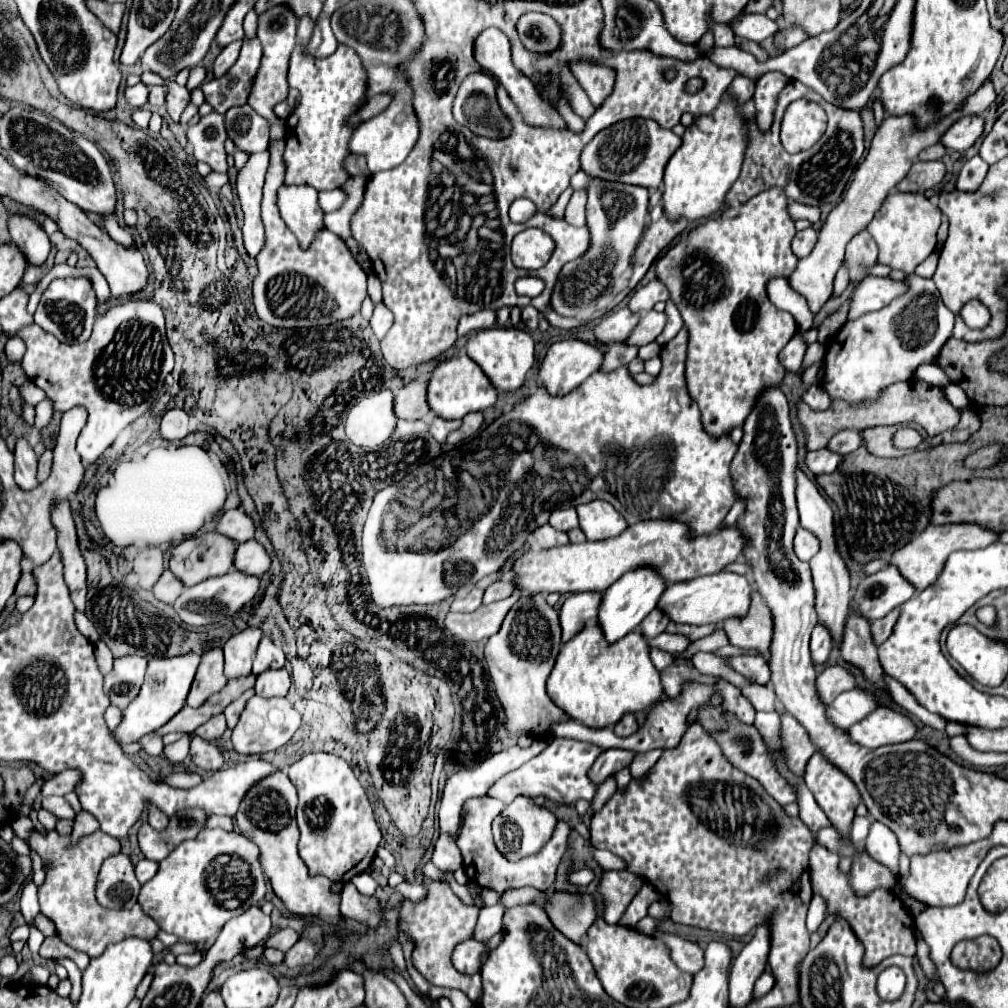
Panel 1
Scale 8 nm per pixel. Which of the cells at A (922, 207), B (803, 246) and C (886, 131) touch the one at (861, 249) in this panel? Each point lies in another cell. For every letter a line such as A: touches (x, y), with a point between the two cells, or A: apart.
A: touches (875, 242)
B: apart
C: touches (850, 240)

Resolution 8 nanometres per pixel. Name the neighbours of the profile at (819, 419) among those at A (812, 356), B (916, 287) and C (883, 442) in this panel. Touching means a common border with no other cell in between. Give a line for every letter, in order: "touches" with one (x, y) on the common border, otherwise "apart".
A: apart
B: touches (872, 399)
C: touches (879, 425)

